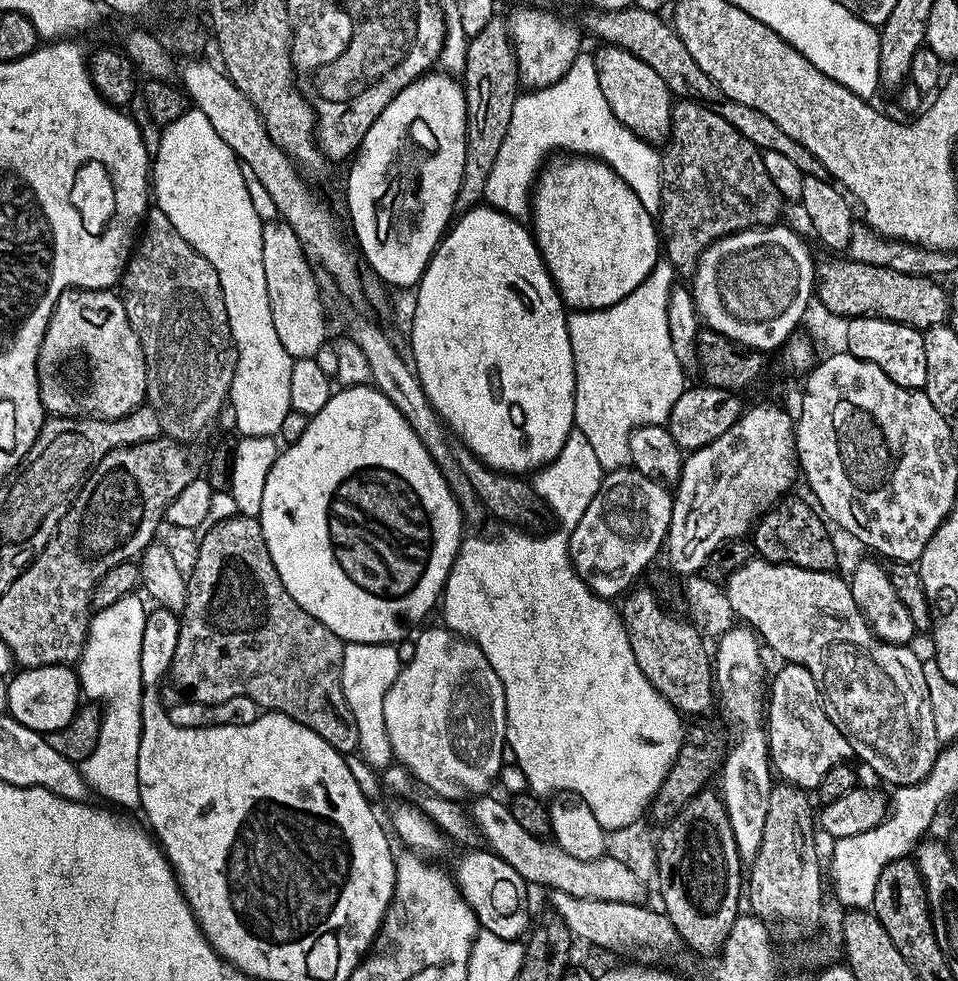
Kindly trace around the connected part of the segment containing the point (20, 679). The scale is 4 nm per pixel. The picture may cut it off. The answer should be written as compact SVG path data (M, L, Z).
M66 664L25 668L17 671L8 680L7 714L22 726L41 734L47 734L66 726L66 722L76 717L81 704L80 677Z

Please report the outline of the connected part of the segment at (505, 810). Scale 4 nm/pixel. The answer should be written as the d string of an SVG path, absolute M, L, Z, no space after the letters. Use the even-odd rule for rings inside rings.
M482 794L473 800L475 801L472 808L470 807L470 818L477 833L482 834L487 842L485 845L491 851L518 871L525 883L550 886L549 889L568 893L572 897L594 898L598 901L636 904L645 899L643 883L619 860L607 854L590 861L574 858L568 852L564 852L555 841L538 838L521 828L505 801L500 802L492 797L492 794Z

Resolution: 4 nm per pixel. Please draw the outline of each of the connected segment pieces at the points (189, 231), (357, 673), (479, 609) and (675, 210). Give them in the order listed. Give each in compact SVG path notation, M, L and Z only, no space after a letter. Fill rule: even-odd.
M188 116L178 118L178 122L167 125L163 129L160 137L160 148L154 153L154 165L151 167L151 181L154 183L154 204L164 211L166 218L170 218L170 222L174 222L174 230L178 230L178 234L182 234L182 238L186 238L186 242L190 242L190 246L194 246L194 250L198 250L198 254L202 254L202 258L206 258L210 262L210 266L214 266L214 270L218 270L219 284L222 286L223 301L226 304L226 314L230 318L231 336L233 340L233 348L236 350L235 376L231 380L231 390L229 392L230 412L234 414L234 422L238 433L241 437L275 437L279 435L282 421L286 418L286 414L291 411L290 402L290 373L293 369L293 357L288 355L286 348L279 341L278 334L275 333L274 318L271 317L269 290L266 288L266 269L262 266L262 230L264 224L260 216L254 210L254 202L250 202L250 190L246 190L246 182L242 178L239 170L232 172L232 168L228 164L220 164L226 157L223 140L218 139L214 134L207 131L200 132L200 128L196 124L188 124L190 122ZM199 148L212 148L208 152L208 156L204 152L199 152ZM176 156L180 156L180 164L172 165Z
M347 643L343 652L342 688L343 697L350 706L358 725L359 755L365 762L383 770L393 763L392 747L386 731L385 695L396 681L402 665L398 660L395 645L378 643Z
M508 526L505 532L500 532L497 536L471 536L471 534L465 535L460 541L460 550L456 554L456 561L452 563L452 569L448 575L448 582L444 586L442 593L442 608L444 604L444 620L443 623L447 627L451 628L453 632L461 635L467 636L468 639L472 640L479 646L482 650L482 654L486 654L486 658L490 662L490 666L494 666L494 674L498 674L498 678L502 682L504 687L504 697L506 698L506 730L504 731L506 737L506 748L512 756L516 759L516 764L520 767L520 772L522 775L528 779L527 787L531 789L533 793L541 798L548 798L551 792L556 792L554 794L571 794L579 802L585 803L586 806L593 811L594 817L598 820L601 826L605 830L622 828L630 826L632 823L639 821L641 817L645 815L646 809L651 805L652 799L656 797L656 791L662 786L662 782L666 778L666 774L670 770L670 766L675 762L676 757L679 756L682 745L685 743L684 740L684 724L682 721L681 713L676 711L670 701L663 696L659 690L657 690L651 682L649 682L645 676L642 674L642 670L638 666L638 662L634 658L632 653L632 647L628 641L628 632L624 629L624 622L619 611L616 612L611 608L613 606L607 599L600 597L598 594L592 592L590 586L587 585L586 580L583 579L576 572L573 567L571 554L568 553L568 538L569 533L567 531L563 532L548 532L545 536L531 536L530 533L526 532L528 530L521 530L516 526Z
M680 98L673 103L672 129L660 157L658 231L662 237L663 255L681 277L691 277L700 255L716 240L751 228L770 228L781 219L786 201L766 172L763 156L754 142L730 126L715 107L696 98Z

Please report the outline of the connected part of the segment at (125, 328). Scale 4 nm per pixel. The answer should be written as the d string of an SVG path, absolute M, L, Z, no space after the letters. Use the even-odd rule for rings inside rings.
M65 290L50 314L40 352L42 360L36 363L40 401L46 402L45 413L53 417L113 420L145 403L148 379L142 342L138 342L138 334L126 318L123 299L115 291Z

